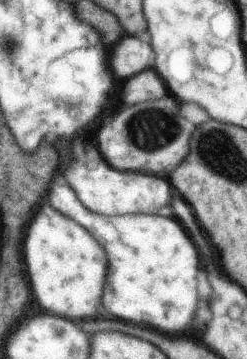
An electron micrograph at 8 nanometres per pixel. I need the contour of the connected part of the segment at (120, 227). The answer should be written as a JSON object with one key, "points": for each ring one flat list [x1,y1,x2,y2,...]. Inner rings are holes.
{"points":[[58,174,51,177,44,199,56,211,73,219,83,228,87,228,106,252,107,279,100,302,108,315,124,319,128,323,156,327,156,331,168,331,168,335,182,335,190,329,190,319,194,315,194,305,196,305,194,275,198,269,198,255,188,235,182,231,182,227,174,219,156,217,156,214,100,215,84,205]]}

